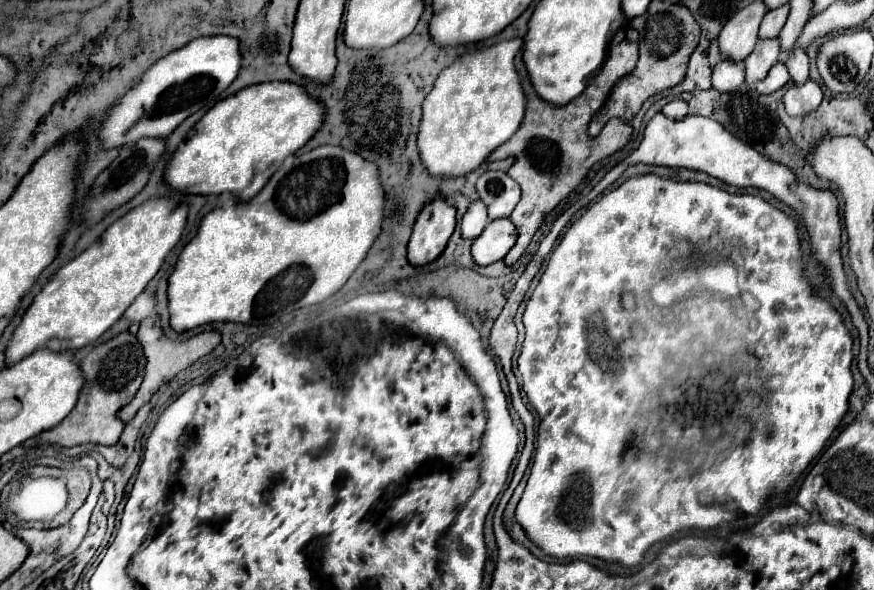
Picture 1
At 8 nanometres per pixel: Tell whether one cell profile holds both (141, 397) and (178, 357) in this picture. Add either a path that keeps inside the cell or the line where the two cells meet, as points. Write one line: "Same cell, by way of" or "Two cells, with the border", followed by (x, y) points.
Same cell, by way of (155, 372)

